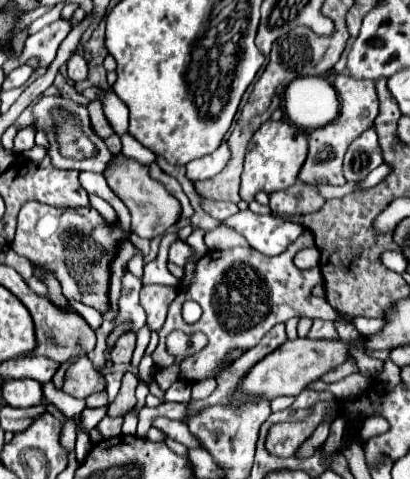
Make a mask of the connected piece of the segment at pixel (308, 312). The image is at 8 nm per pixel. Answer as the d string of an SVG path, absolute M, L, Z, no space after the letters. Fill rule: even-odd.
M306 231L302 233L282 255L276 257L268 257L256 249L248 249L248 247L234 247L228 251L208 251L198 263L196 263L196 271L192 275L190 285L182 291L178 291L178 297L170 303L168 309L168 317L164 327L158 331L160 341L156 351L152 353L154 365L160 369L168 369L174 363L174 357L166 353L166 335L170 331L184 331L186 335L192 335L196 331L202 331L208 337L208 345L188 357L186 361L182 361L178 365L180 369L180 381L186 383L196 383L202 379L210 379L216 377L220 371L226 369L226 359L228 353L234 349L240 351L248 351L254 345L260 343L260 339L276 325L276 323L284 323L290 317L310 317L310 319L326 319L332 321L334 317L344 317L346 321L350 321L352 317L342 315L338 311L334 311L326 299L314 297L312 289L314 285L318 285L322 281L322 273L316 269L310 271L300 271L294 265L294 255L300 249L306 249L308 245L314 245L312 233ZM186 299L194 299L196 303L200 303L200 307L204 307L204 315L196 325L186 325L182 321L180 315L180 307Z

